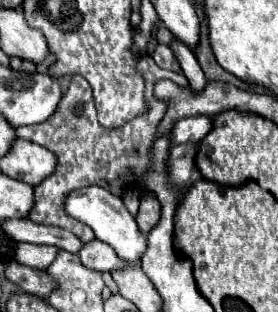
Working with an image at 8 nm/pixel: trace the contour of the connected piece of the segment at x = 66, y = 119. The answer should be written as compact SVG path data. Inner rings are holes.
M140 57L136 61L136 69L144 77L144 83L146 83L144 99L148 101L150 107L148 107L148 111L144 111L144 115L138 115L124 127L104 129L100 125L96 117L92 89L80 75L72 77L68 91L60 99L60 107L56 107L56 111L52 113L52 119L46 119L44 123L38 123L38 125L16 127L16 131L28 133L28 139L36 139L36 143L40 143L42 147L46 147L48 151L52 151L56 155L56 171L34 187L34 205L32 205L32 211L28 211L26 219L30 219L34 223L44 223L44 225L68 227L72 233L78 235L80 241L86 243L86 241L94 239L94 233L90 231L90 227L84 227L82 223L78 223L76 219L72 219L64 213L62 203L64 203L66 193L70 193L72 189L80 189L80 187L98 185L98 187L110 189L116 195L122 195L124 189L138 189L138 193L142 195L142 189L134 183L148 169L148 151L154 141L156 125L164 115L164 105L152 97L154 83L160 79L172 79L178 85L186 87L188 79L184 77L184 73L160 69L152 61L152 57ZM76 103L84 103L82 115L76 115L76 111L74 111Z

